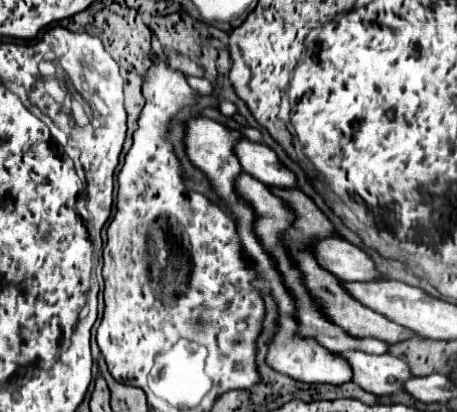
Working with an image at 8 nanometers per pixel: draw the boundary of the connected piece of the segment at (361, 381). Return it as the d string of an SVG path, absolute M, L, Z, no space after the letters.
M346 351L346 359L356 371L354 383L374 395L394 395L404 391L404 383L412 379L408 363L396 355L370 355L364 351Z

